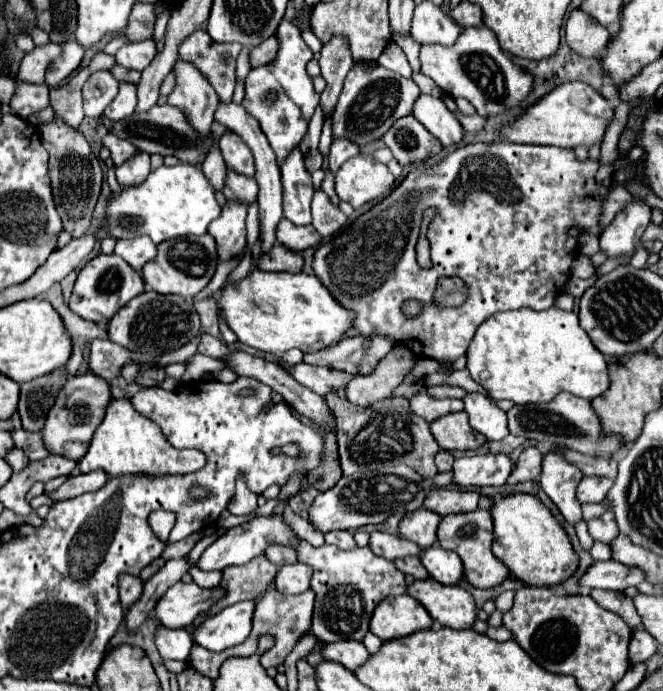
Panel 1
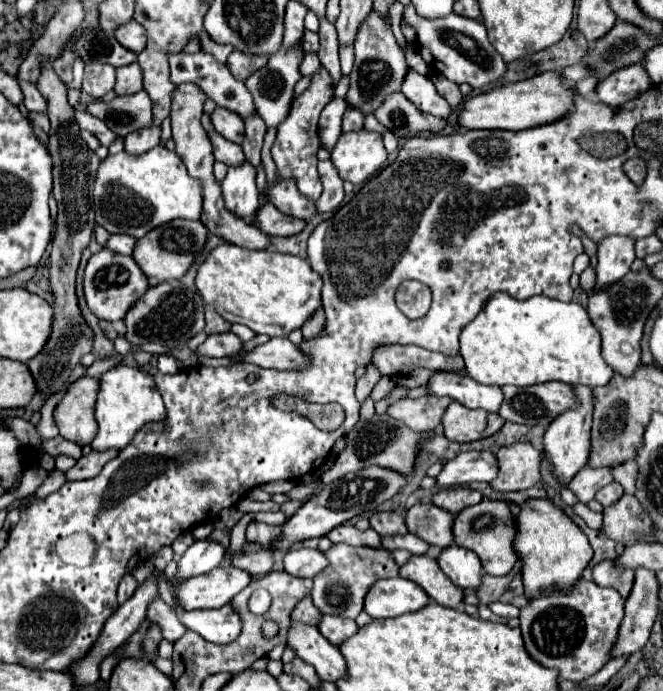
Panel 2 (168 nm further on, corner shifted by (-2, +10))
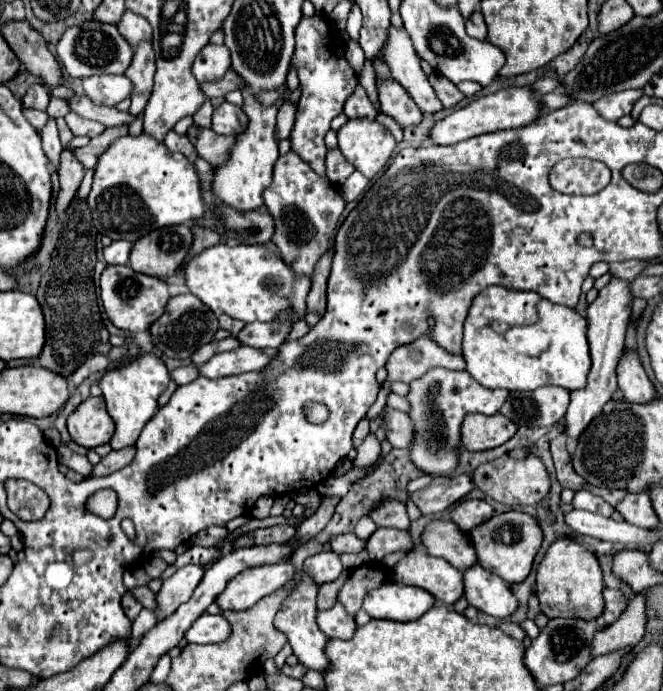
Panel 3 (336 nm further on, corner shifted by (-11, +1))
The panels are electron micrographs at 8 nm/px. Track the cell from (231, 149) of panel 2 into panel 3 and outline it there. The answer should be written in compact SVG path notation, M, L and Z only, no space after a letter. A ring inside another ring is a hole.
M192 125L186 135L194 145L196 153L210 165L224 163L224 155L228 155L228 145L232 145L232 137L216 135L212 129L204 129L198 125Z

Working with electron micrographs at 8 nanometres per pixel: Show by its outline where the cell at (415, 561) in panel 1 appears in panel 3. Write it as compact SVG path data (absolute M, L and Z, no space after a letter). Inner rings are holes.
M378 527L366 543L366 551L370 555L372 561L382 561L384 555L394 553L394 551L410 551L412 539L408 531L400 531L400 529L392 529L392 527Z

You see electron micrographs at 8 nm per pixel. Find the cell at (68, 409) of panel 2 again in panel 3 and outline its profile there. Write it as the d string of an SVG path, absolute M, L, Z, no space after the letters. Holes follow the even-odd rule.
M88 397L80 407L68 417L68 431L74 443L94 449L104 445L114 435L114 421L106 411L102 397Z

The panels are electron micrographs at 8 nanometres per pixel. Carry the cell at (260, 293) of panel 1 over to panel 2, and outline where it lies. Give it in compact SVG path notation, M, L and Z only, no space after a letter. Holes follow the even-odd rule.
M227 242L213 250L201 264L195 284L203 300L215 306L215 312L229 324L245 324L255 334L267 334L269 338L289 336L293 330L303 328L321 306L323 288L319 274L299 256L271 250L247 250Z

